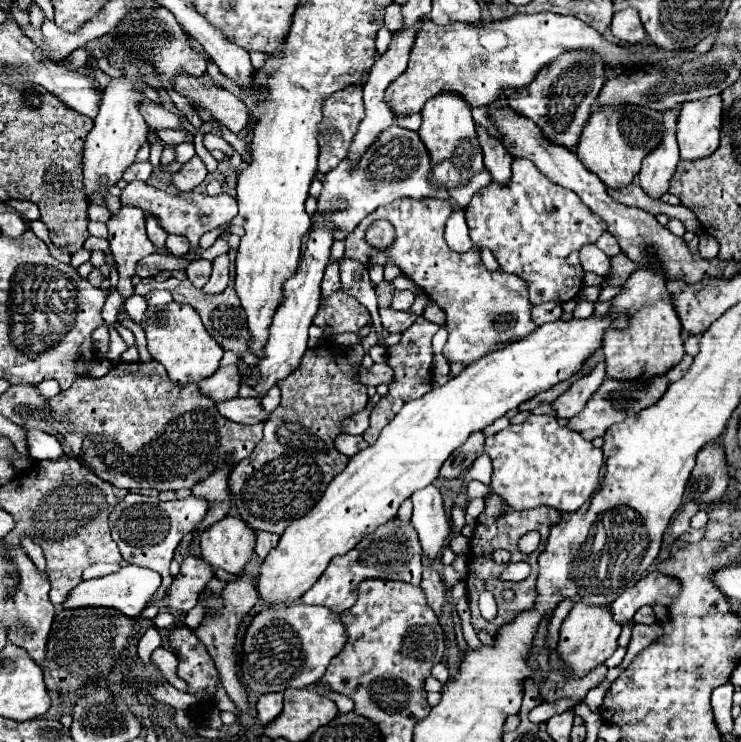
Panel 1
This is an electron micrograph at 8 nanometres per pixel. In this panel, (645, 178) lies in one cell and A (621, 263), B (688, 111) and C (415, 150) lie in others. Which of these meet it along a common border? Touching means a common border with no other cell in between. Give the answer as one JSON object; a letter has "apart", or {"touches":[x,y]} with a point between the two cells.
{"A":"apart","B":{"touches":[675,133]},"C":"apart"}

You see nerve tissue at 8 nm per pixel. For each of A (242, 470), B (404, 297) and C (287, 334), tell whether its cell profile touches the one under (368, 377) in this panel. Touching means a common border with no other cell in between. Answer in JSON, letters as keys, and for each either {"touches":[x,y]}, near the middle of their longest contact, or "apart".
{"A":{"touches":[357,380]},"B":"apart","C":"apart"}

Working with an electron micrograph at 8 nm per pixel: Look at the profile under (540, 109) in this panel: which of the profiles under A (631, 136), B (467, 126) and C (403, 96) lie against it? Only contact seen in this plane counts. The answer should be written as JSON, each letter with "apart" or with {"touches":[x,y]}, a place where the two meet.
{"A":{"touches":[583,128]},"B":"apart","C":{"touches":[551,62]}}

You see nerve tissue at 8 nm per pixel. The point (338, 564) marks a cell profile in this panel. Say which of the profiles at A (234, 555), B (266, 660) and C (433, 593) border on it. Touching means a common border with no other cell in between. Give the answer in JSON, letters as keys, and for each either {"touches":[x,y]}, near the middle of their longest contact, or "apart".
{"A":"apart","B":{"touches":[320,605]},"C":{"touches":[421,573]}}

